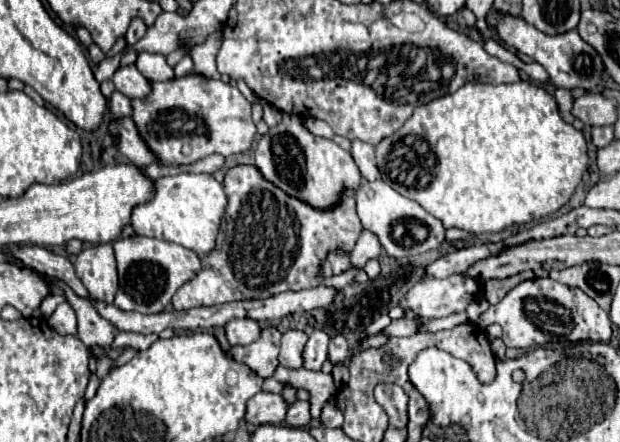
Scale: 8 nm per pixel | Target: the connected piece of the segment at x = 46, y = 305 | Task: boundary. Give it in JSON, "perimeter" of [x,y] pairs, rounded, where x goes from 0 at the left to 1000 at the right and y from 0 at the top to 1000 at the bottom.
{"perimeter":[[[77,667],[71,681],[68,681],[68,690],[61,695],[65,699],[65,708],[68,708],[68,717],[74,717],[74,713],[84,713],[84,704],[94,695],[94,686],[100,686],[103,681],[103,672],[100,667]]]}

